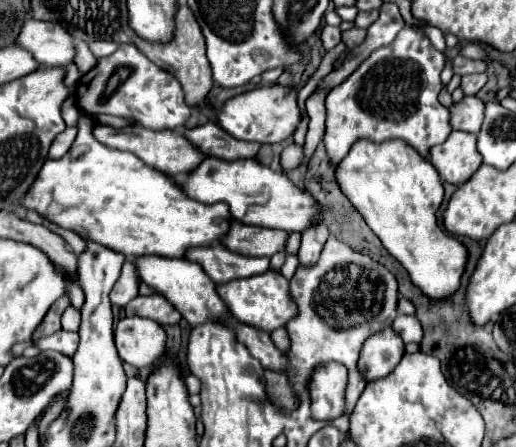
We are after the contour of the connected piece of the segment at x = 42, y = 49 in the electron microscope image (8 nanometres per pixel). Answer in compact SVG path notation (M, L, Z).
M25 20L21 32L17 34L17 46L31 52L31 56L43 66L65 68L75 58L75 46L71 34L63 30L57 22Z

